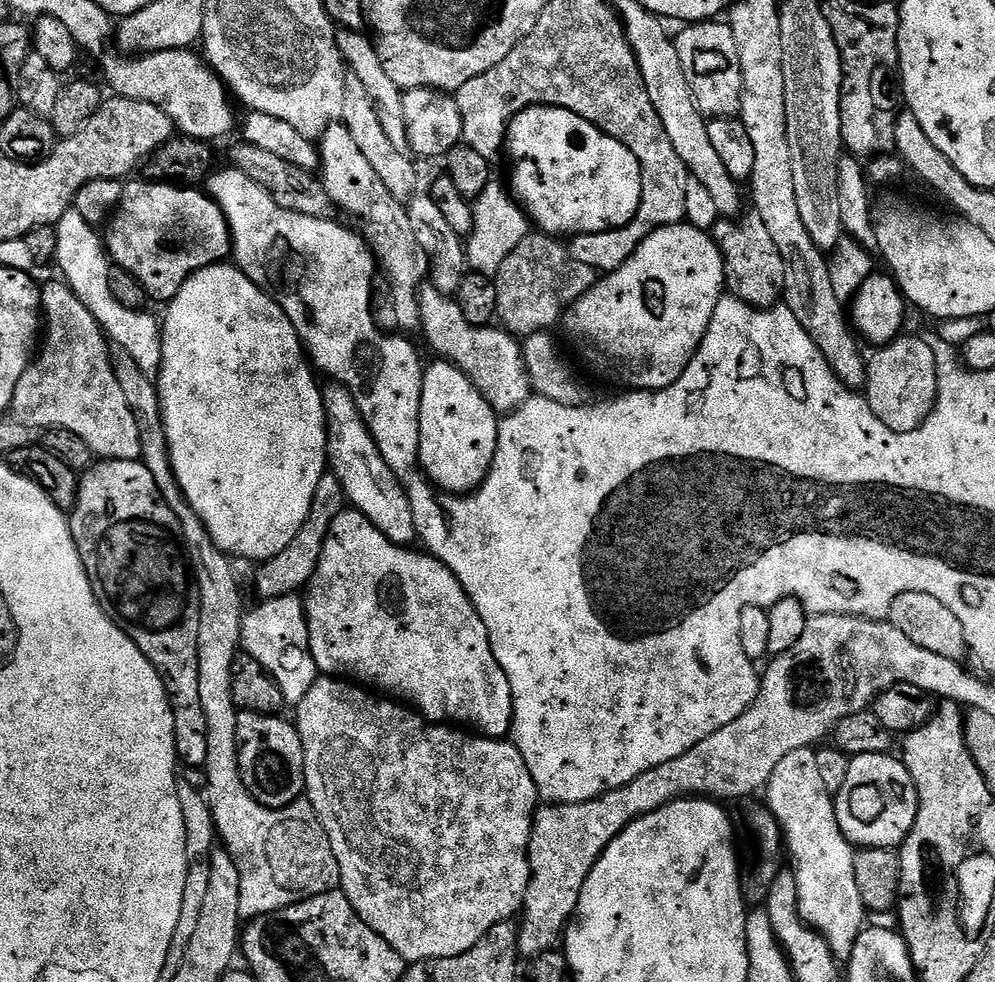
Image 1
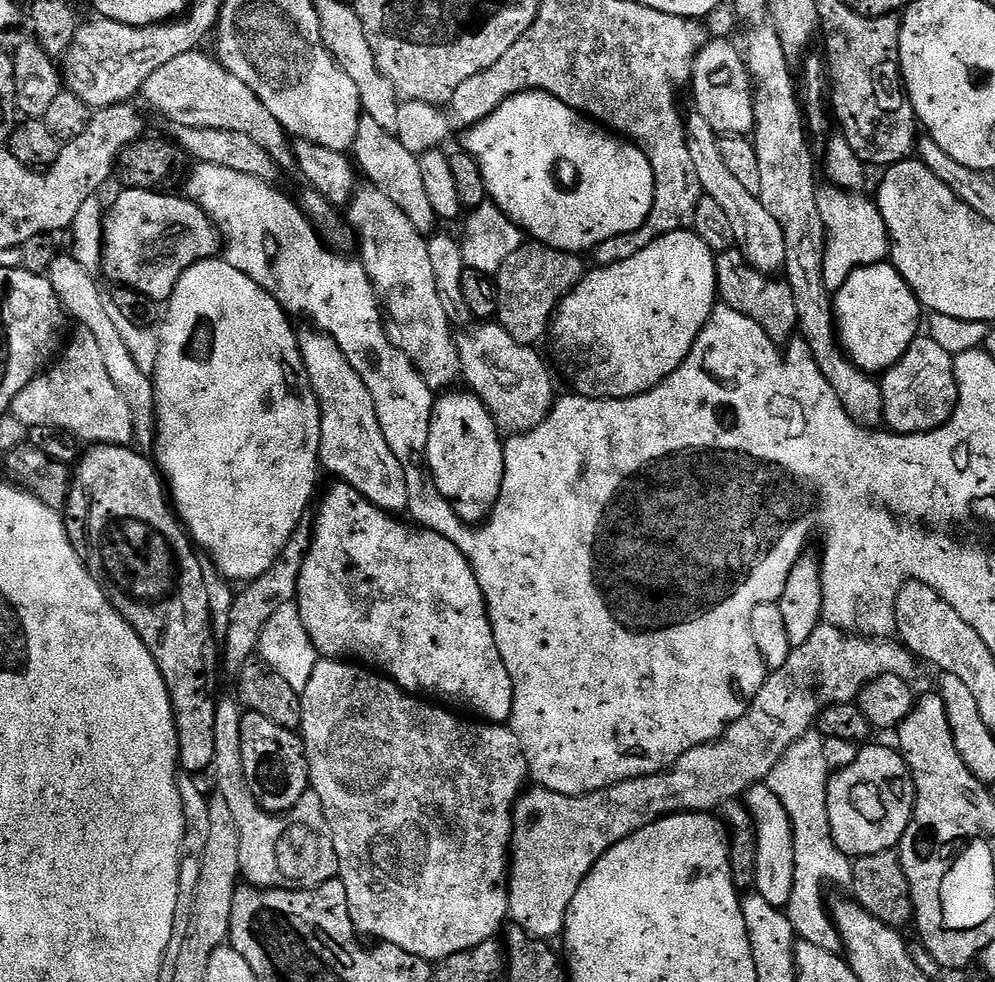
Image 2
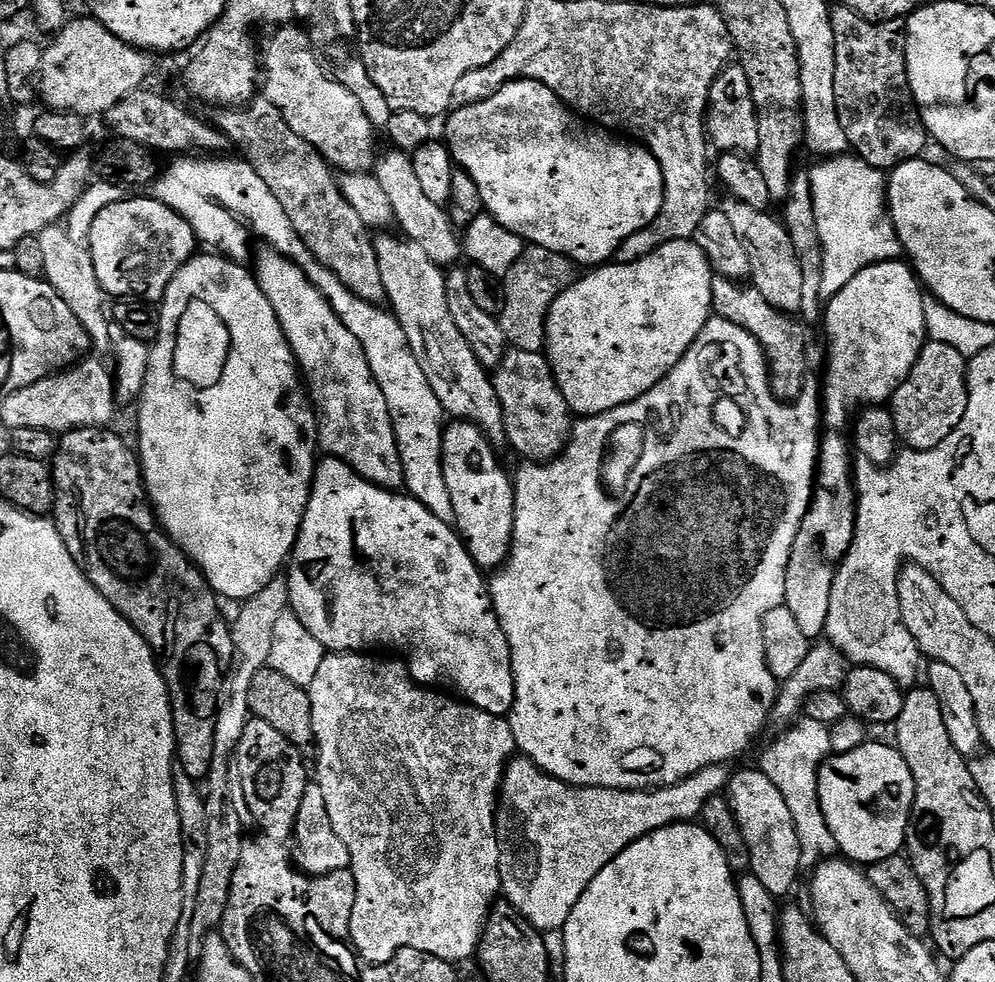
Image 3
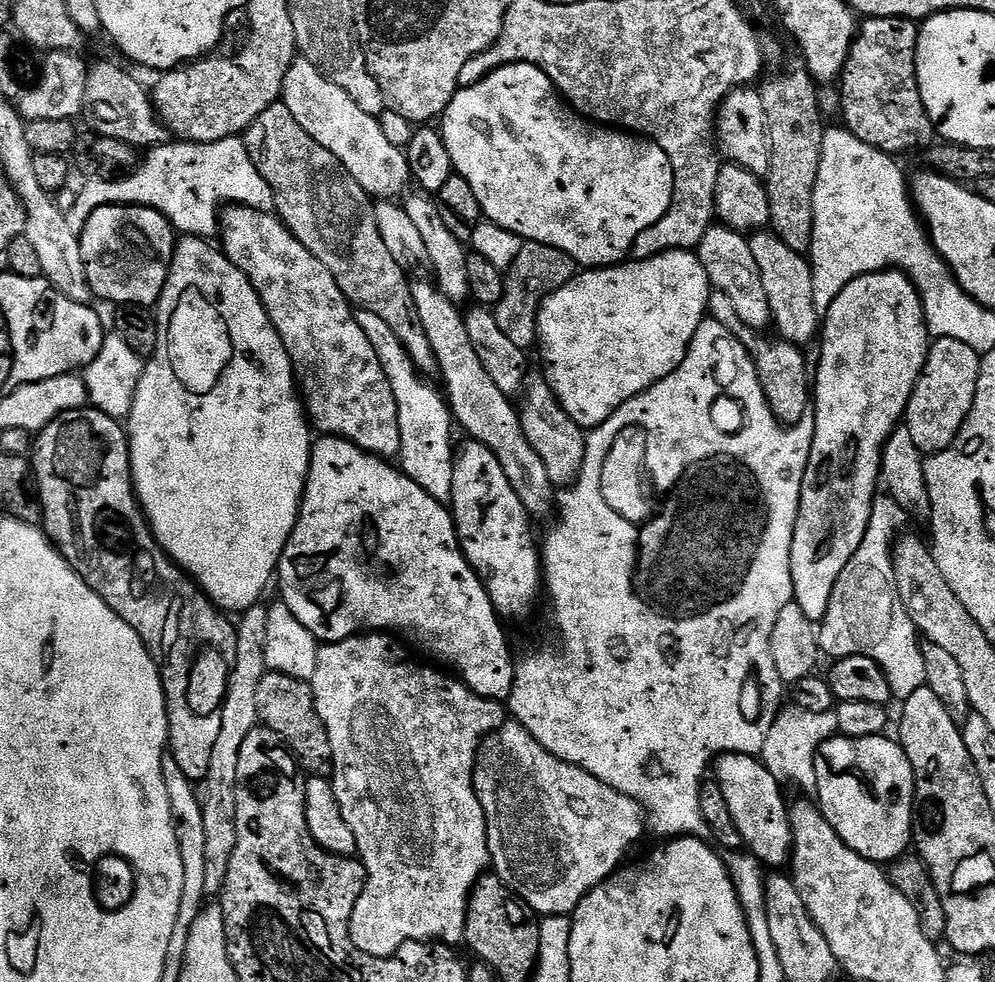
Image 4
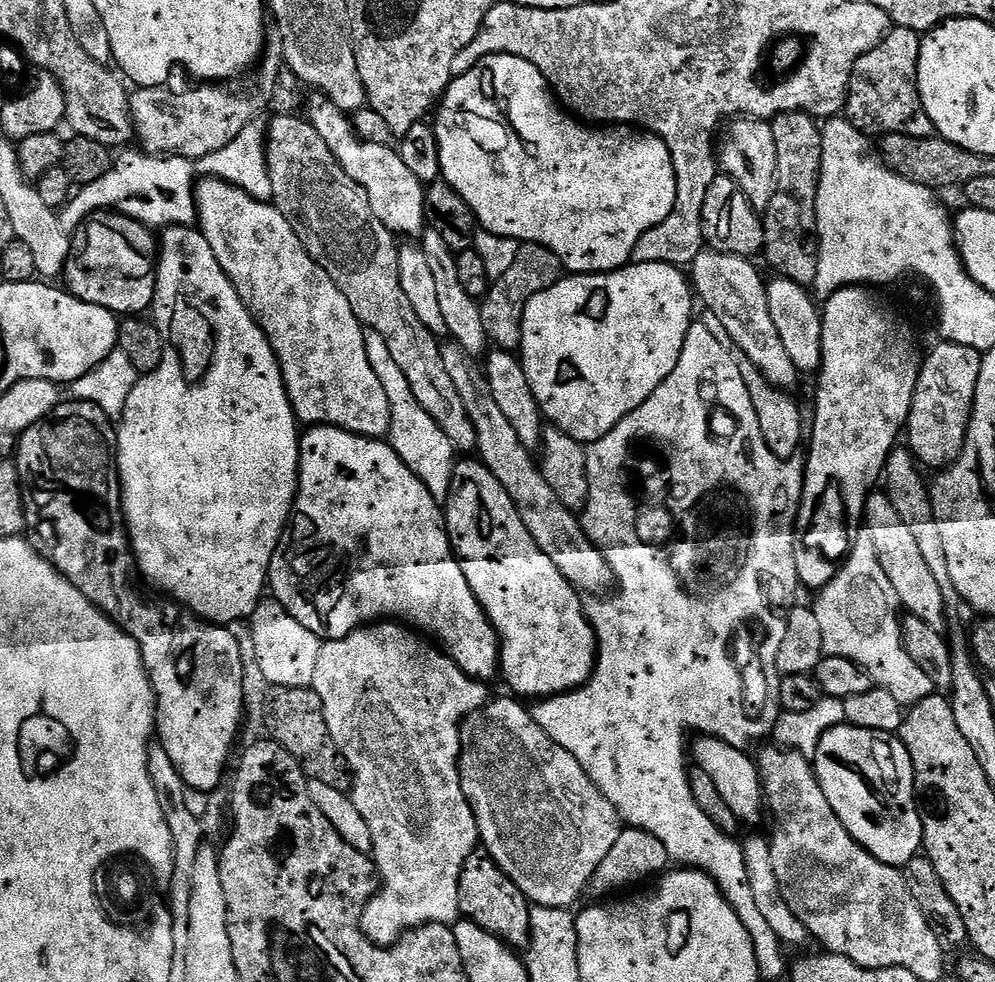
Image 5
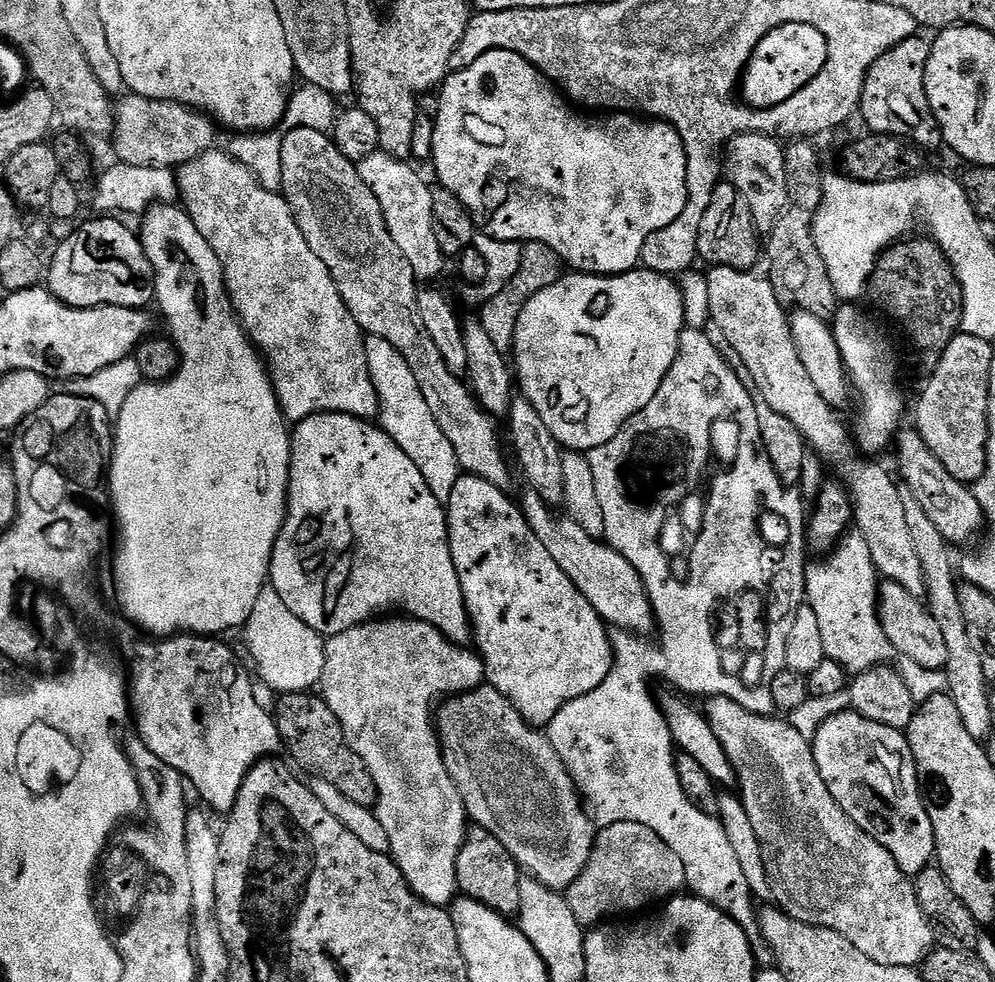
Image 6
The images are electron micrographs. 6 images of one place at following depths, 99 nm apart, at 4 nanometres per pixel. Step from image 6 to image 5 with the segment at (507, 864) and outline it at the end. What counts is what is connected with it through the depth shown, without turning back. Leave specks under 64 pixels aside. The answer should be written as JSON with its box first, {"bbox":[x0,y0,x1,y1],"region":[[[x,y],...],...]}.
{"bbox":[458,850,532,950],"region":[[[477,850],[473,852],[470,858],[466,858],[464,869],[458,882],[458,906],[463,919],[473,920],[478,926],[482,926],[482,930],[486,930],[492,936],[496,936],[509,948],[513,950],[527,949],[528,939],[530,938],[530,914],[532,913],[530,902],[524,897],[522,890],[518,890],[518,886],[514,886],[514,882],[509,876],[483,850]]]}

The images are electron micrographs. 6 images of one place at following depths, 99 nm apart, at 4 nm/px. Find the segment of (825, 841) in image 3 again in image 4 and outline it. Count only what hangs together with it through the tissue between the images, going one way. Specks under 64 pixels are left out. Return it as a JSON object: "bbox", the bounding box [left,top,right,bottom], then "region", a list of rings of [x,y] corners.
{"bbox":[759,706,838,794],"region":[[[784,706],[774,726],[770,726],[770,734],[766,734],[766,746],[762,746],[759,759],[764,761],[766,770],[774,774],[774,778],[785,785],[793,784],[801,788],[801,793],[812,794],[816,791],[816,755],[830,737],[838,733],[838,718],[835,711],[826,714],[813,714],[811,710],[802,710],[795,706]]]}

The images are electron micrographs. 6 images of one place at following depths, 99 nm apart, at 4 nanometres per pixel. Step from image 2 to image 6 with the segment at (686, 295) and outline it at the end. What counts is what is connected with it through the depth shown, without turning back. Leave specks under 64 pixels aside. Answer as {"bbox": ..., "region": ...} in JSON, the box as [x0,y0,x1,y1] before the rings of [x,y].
{"bbox":[512,270,684,454],"region":[[[633,270],[623,272],[621,276],[593,276],[591,274],[564,274],[561,275],[554,286],[546,286],[546,290],[538,290],[526,306],[522,306],[522,314],[518,314],[518,326],[514,334],[512,352],[514,353],[514,376],[518,381],[518,388],[522,391],[523,399],[528,400],[538,410],[542,422],[546,422],[550,434],[560,443],[561,449],[569,452],[582,452],[587,454],[595,447],[603,446],[614,438],[622,426],[626,426],[630,418],[645,411],[654,394],[662,386],[670,366],[674,366],[674,358],[678,354],[680,334],[684,331],[684,303],[680,293],[680,285],[671,276],[663,276],[661,272],[649,272],[647,270]]]}

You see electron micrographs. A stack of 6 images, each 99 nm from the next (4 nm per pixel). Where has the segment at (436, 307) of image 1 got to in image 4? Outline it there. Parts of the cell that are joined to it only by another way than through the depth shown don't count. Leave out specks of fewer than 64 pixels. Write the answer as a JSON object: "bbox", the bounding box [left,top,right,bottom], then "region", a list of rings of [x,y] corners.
{"bbox":[518,378,586,486],"region":[[[543,378],[534,380],[527,385],[523,393],[524,405],[519,405],[518,408],[520,425],[534,454],[542,458],[542,466],[546,466],[546,474],[550,474],[550,482],[554,486],[569,486],[575,482],[579,471],[582,470],[586,432],[562,410],[548,386],[548,381]]]}

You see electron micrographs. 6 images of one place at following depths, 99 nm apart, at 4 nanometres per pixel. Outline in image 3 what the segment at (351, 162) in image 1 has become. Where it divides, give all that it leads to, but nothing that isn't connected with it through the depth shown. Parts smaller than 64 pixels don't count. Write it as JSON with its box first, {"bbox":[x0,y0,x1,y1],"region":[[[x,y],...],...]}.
{"bbox":[374,234,508,445],"region":[[[388,234],[377,235],[374,240],[378,271],[382,273],[384,294],[387,303],[389,305],[392,303],[391,311],[396,321],[402,326],[408,339],[408,346],[418,358],[422,366],[422,374],[426,374],[426,382],[430,382],[441,409],[445,413],[449,412],[452,418],[478,425],[493,445],[507,445],[508,435],[504,429],[504,411],[498,402],[496,387],[492,385],[492,376],[480,365],[474,350],[470,350],[466,338],[462,338],[462,330],[454,326],[450,305],[446,303],[445,269],[441,265],[430,262],[430,258],[426,258],[426,250],[422,250],[422,246],[418,246],[413,240],[401,238],[399,235],[396,235],[397,237],[384,235]]]}

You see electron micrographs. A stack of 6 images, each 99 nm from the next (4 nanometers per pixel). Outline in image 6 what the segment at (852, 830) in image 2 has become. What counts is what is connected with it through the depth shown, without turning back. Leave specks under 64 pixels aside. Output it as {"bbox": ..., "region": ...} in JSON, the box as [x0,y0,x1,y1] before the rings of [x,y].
{"bbox":[810,710,936,878],"region":[[[849,710],[822,722],[822,730],[811,737],[810,743],[822,782],[826,782],[844,813],[874,842],[890,850],[894,862],[910,878],[929,867],[936,855],[934,826],[916,781],[916,763],[907,735]]]}

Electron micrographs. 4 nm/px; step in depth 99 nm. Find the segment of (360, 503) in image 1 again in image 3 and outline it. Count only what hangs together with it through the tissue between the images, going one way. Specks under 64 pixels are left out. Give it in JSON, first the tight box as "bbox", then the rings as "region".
{"bbox":[254,251,404,490],"region":[[[263,251],[256,256],[254,275],[260,283],[262,294],[266,294],[270,306],[274,306],[274,314],[282,326],[286,342],[296,355],[296,366],[300,370],[310,403],[316,413],[319,447],[327,455],[349,464],[359,476],[366,478],[371,484],[389,490],[403,489],[404,467],[400,447],[396,441],[396,431],[392,425],[392,415],[386,406],[386,394],[382,394],[374,378],[358,338],[354,338],[354,334],[346,330],[338,314],[334,314],[330,302],[312,285],[307,274],[293,260],[287,260],[280,252]]]}

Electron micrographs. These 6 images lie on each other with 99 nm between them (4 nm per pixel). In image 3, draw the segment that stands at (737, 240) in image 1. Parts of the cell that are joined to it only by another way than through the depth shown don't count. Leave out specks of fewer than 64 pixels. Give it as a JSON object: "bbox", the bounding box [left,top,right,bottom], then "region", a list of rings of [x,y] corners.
{"bbox":[712,275,808,402],"region":[[[717,275],[712,281],[712,310],[719,319],[742,326],[760,344],[768,366],[772,393],[777,400],[791,402],[805,389],[804,375],[808,372],[808,356],[804,353],[804,336],[787,312],[780,312],[756,288],[744,282]]]}

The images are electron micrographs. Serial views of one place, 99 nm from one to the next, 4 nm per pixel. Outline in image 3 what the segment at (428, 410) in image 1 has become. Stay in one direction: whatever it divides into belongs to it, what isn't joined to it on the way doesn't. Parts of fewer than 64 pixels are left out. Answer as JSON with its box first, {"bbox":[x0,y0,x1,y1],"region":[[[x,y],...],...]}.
{"bbox":[438,422,514,570],"region":[[[452,422],[438,444],[448,502],[454,510],[454,527],[482,570],[499,569],[507,560],[514,532],[514,480],[504,473],[495,451],[484,431],[471,422]]]}

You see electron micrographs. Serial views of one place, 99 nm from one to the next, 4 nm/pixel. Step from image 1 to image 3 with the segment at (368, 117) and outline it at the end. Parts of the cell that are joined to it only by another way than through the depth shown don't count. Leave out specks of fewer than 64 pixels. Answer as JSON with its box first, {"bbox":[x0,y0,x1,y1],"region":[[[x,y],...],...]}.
{"bbox":[374,150,462,266],"region":[[[388,150],[374,164],[374,175],[378,186],[382,186],[386,198],[390,198],[390,206],[396,215],[395,223],[400,224],[399,231],[407,239],[413,240],[422,250],[426,250],[426,258],[441,266],[452,266],[462,256],[462,240],[458,235],[447,211],[441,205],[430,202],[422,191],[418,177],[414,174],[411,155],[399,150]]]}

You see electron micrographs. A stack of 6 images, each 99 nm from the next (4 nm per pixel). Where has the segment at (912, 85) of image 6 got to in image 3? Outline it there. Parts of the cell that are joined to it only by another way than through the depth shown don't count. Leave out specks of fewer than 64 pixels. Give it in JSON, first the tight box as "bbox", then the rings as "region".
{"bbox":[830,6,930,170],"region":[[[839,6],[831,9],[830,19],[836,43],[834,98],[849,149],[881,170],[891,170],[902,162],[923,157],[930,137],[908,85],[901,25],[865,20],[849,8]]]}

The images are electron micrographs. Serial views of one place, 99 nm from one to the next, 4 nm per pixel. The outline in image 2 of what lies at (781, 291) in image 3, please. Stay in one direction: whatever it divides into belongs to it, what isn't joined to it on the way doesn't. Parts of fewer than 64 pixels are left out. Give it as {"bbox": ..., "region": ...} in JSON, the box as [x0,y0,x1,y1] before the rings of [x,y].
{"bbox":[686,110,786,274],"region":[[[694,110],[689,111],[686,116],[686,127],[690,146],[690,162],[694,162],[694,170],[698,173],[700,191],[703,195],[714,198],[718,206],[722,206],[722,211],[725,212],[726,219],[730,222],[730,230],[734,230],[735,247],[740,249],[744,258],[750,262],[750,266],[754,266],[758,271],[765,274],[779,273],[786,262],[786,240],[782,234],[782,228],[764,209],[759,195],[745,190],[731,176],[730,169],[718,150],[717,134],[714,130],[710,130],[706,118],[702,118],[702,114]]]}

